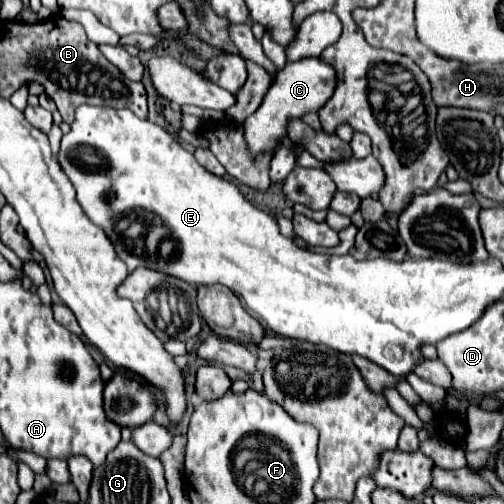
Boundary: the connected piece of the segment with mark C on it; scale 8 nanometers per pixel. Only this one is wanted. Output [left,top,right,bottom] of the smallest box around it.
[244,56,336,154]

